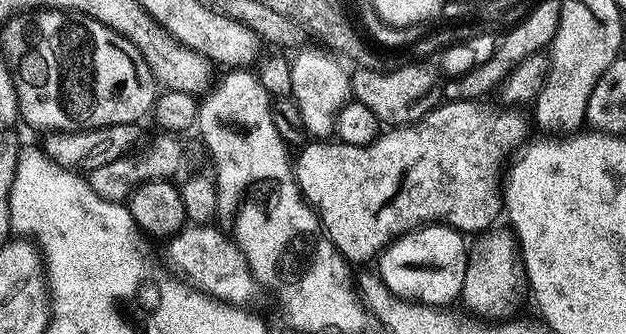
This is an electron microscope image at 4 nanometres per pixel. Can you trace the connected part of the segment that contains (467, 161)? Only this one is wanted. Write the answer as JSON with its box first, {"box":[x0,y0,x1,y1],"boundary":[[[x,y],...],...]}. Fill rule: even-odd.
{"box":[293,100,529,265],"boundary":[[[447,100],[446,102],[440,103],[439,107],[433,109],[418,124],[405,124],[392,127],[390,130],[384,131],[378,136],[372,144],[349,146],[342,142],[308,142],[302,148],[298,149],[297,155],[293,160],[295,180],[299,184],[299,189],[303,192],[303,197],[307,199],[308,204],[318,214],[326,239],[333,242],[333,246],[343,256],[344,260],[350,262],[352,265],[363,264],[366,260],[374,261],[392,240],[405,235],[406,232],[412,232],[415,228],[422,228],[429,224],[446,224],[447,227],[455,228],[458,232],[464,234],[482,234],[488,231],[498,221],[495,219],[501,216],[501,213],[504,211],[503,183],[505,180],[505,169],[508,167],[513,154],[518,153],[528,139],[526,136],[527,124],[529,128],[529,120],[528,117],[526,120],[521,113],[514,112],[516,109],[511,106],[503,106],[500,112],[495,108],[482,108],[483,106],[482,103],[473,100]]]}

